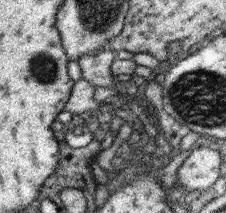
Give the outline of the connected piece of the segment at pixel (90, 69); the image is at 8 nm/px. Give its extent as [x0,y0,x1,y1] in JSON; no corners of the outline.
[76,48,117,89]

